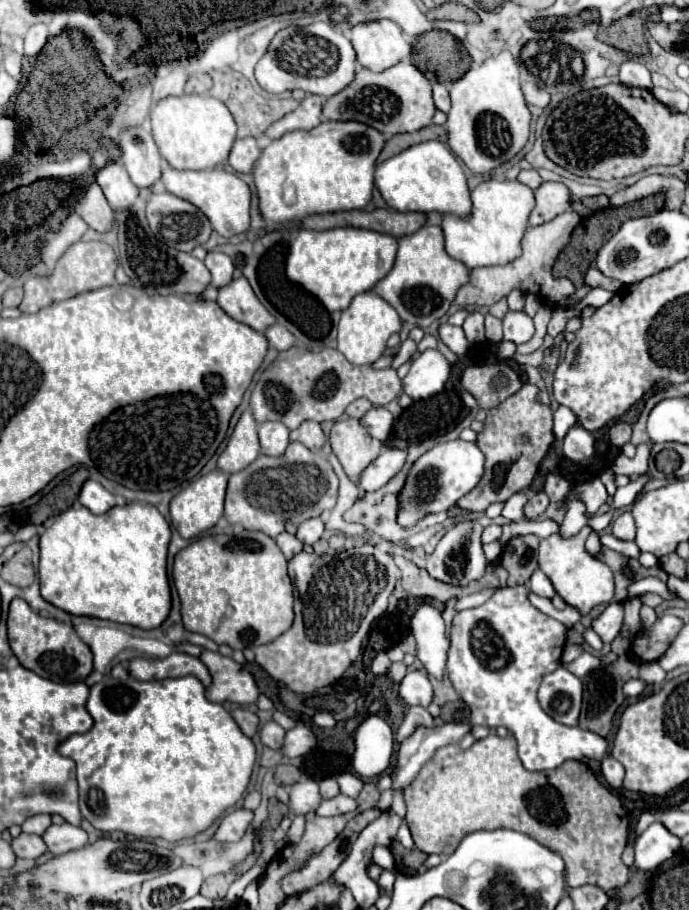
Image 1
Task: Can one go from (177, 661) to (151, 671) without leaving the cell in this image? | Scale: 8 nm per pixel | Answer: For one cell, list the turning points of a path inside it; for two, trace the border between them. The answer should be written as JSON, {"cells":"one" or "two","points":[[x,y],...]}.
{"cells":"one","points":[[161,665]]}

